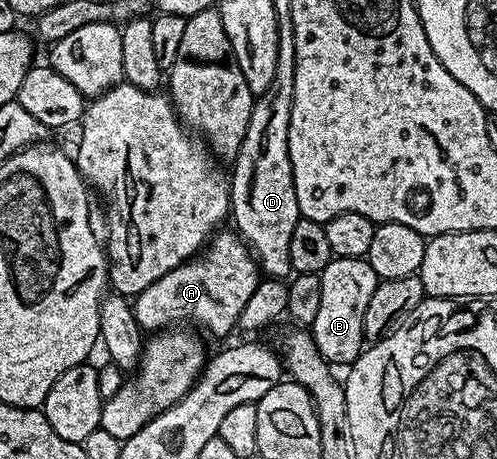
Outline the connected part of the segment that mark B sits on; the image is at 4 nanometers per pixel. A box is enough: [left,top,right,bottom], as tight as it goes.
[311,258,378,367]

